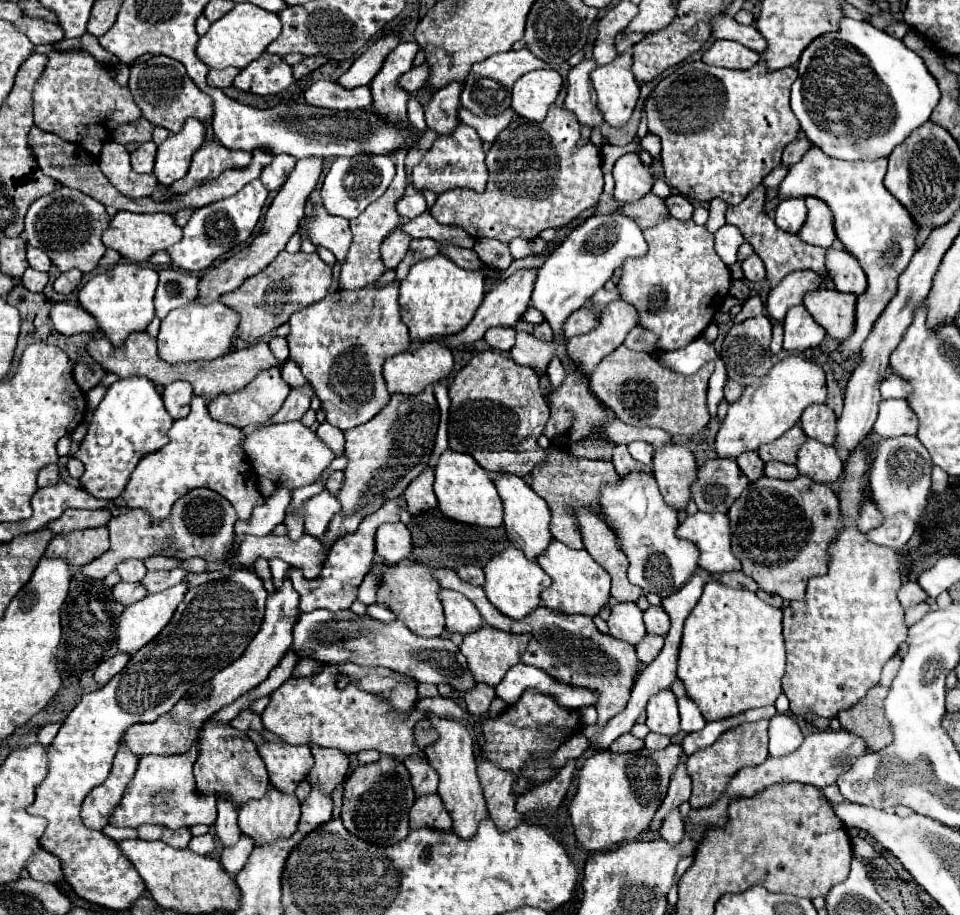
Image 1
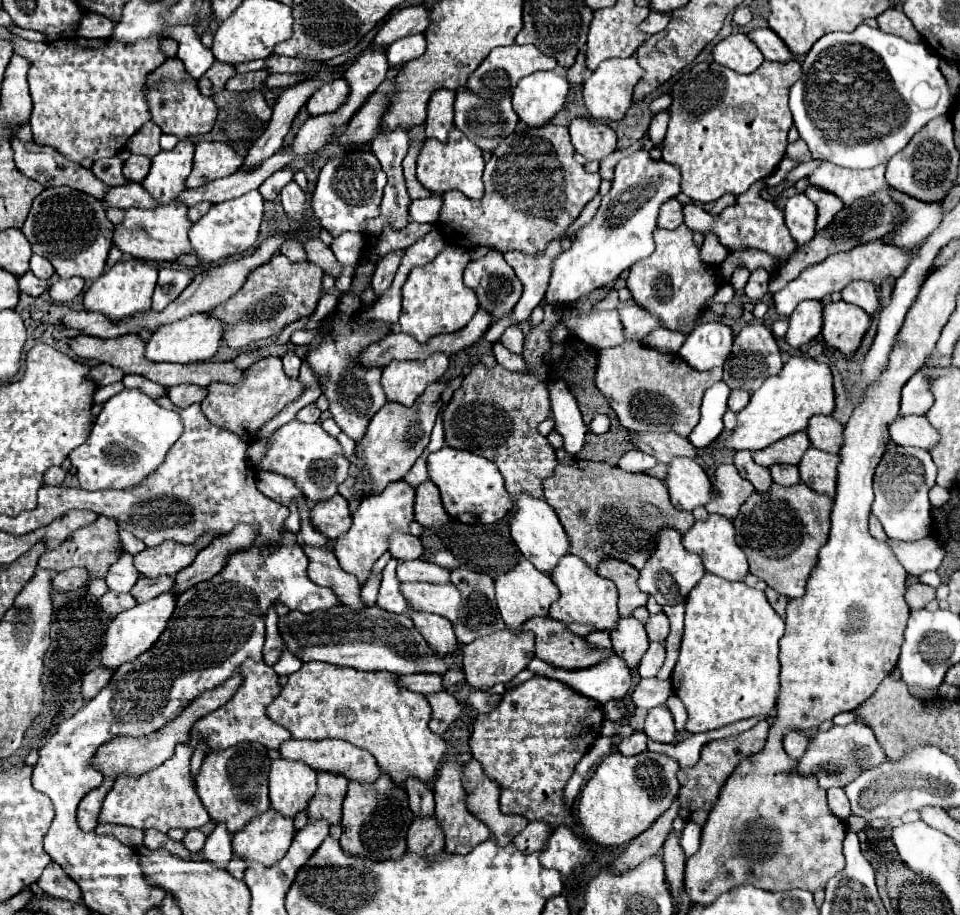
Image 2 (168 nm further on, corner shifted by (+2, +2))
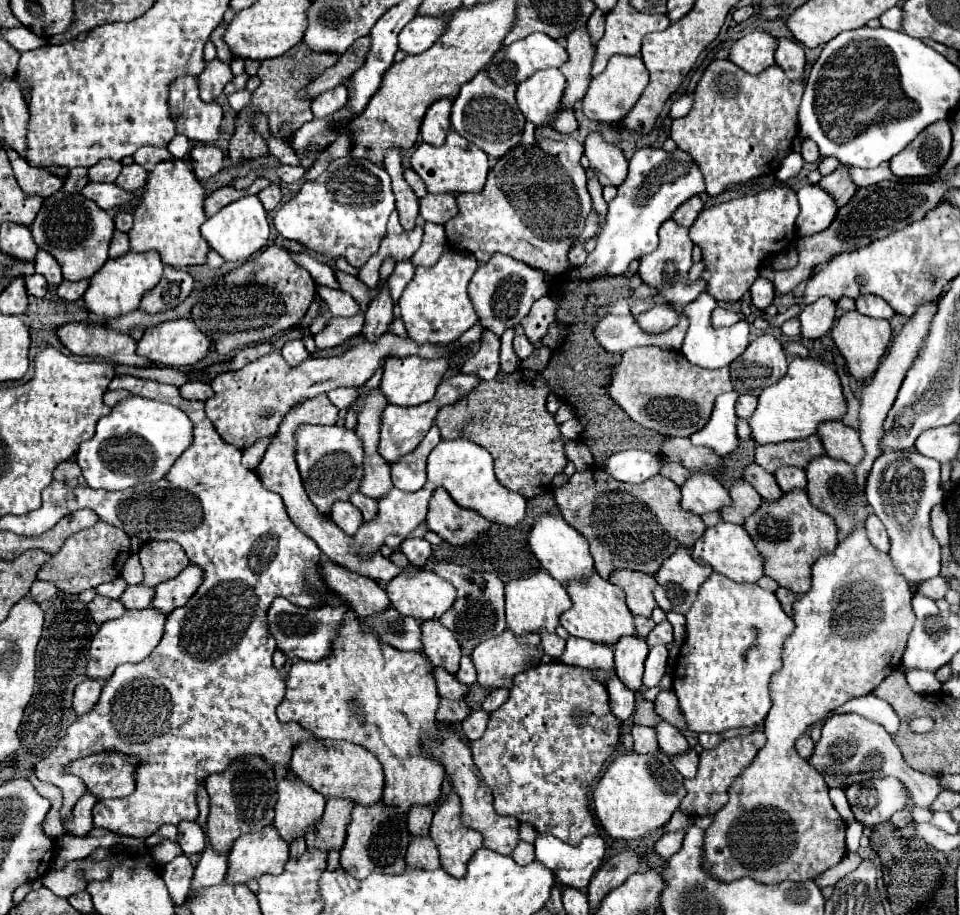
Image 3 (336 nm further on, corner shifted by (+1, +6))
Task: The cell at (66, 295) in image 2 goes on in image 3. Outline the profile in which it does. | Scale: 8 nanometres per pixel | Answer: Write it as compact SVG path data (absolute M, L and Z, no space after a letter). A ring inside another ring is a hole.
M64 280L58 286L58 296L64 300L78 300L86 292L86 288L88 288L88 280L78 280L78 282Z

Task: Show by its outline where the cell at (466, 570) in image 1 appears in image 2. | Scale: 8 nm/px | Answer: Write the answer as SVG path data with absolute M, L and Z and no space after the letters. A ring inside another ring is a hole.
M455 568L455 570L451 570L451 584L455 584L455 588L461 592L459 616L453 622L455 636L461 644L469 644L481 636L487 636L487 634L493 634L493 632L499 632L505 628L505 622L501 620L499 610L495 608L495 582L491 580L491 576L487 576L483 572Z

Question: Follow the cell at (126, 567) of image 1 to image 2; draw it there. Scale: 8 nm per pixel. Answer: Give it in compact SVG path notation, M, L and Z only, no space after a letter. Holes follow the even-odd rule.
M123 552L123 556L111 566L105 582L113 592L129 592L137 582L137 576L139 572L133 568L133 556Z

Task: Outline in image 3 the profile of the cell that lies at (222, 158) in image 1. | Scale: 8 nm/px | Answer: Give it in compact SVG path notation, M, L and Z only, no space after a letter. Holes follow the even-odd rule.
M196 144L190 150L190 166L194 176L204 182L226 168L226 154L214 144Z

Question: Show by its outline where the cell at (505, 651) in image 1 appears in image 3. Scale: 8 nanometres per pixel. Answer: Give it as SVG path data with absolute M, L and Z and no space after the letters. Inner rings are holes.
M504 630L496 638L488 638L480 642L472 654L470 654L476 672L478 672L478 684L484 688L510 688L512 678L532 666L538 666L544 658L544 650L540 648L540 636L538 632L526 632L524 636L516 636L512 630Z

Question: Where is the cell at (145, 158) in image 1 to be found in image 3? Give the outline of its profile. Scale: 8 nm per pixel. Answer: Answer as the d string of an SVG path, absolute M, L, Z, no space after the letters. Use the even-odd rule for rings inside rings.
M128 164L122 168L120 176L116 178L116 184L124 190L140 190L146 184L146 176L148 172L140 166L140 164Z

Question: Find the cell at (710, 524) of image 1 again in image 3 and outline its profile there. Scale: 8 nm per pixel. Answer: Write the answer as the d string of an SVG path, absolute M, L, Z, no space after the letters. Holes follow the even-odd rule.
M720 520L716 526L706 528L706 532L694 542L692 558L698 564L710 564L714 572L724 574L734 582L756 582L764 574L762 556L756 552L756 546L752 544L746 530L740 524L732 524L724 520Z

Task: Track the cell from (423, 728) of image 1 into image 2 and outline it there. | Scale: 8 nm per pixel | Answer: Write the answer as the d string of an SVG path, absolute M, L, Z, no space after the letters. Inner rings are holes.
M447 692L427 694L427 698L429 698L429 704L433 708L433 716L429 720L429 728L431 728L431 732L443 736L447 732L447 728L461 716L461 706Z

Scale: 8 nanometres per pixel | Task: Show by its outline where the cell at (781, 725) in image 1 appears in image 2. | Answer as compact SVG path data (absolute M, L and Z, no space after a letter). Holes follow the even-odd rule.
M797 730L789 732L783 738L783 748L791 758L801 758L807 750L807 744L809 744L809 738L803 732L797 732Z

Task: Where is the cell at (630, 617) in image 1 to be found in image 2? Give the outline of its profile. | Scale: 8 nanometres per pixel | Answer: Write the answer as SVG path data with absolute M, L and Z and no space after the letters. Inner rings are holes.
M633 616L619 620L617 630L611 632L611 642L613 642L613 652L623 660L627 660L627 664L631 664L631 670L639 666L643 652L647 652L649 648L645 626Z

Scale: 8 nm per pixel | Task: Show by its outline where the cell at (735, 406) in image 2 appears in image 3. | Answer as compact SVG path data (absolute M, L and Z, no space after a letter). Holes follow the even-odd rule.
M742 394L742 396L738 396L738 402L736 402L736 414L738 414L738 418L748 418L752 412L754 412L754 408L756 408L756 396L750 396L750 394Z

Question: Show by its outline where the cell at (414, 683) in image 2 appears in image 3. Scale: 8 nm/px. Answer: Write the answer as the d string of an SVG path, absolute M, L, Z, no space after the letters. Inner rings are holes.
M432 668L436 686L438 686L438 694L442 698L450 698L450 700L460 700L464 698L464 694L468 692L466 684L460 684L450 672L446 672L444 668Z

